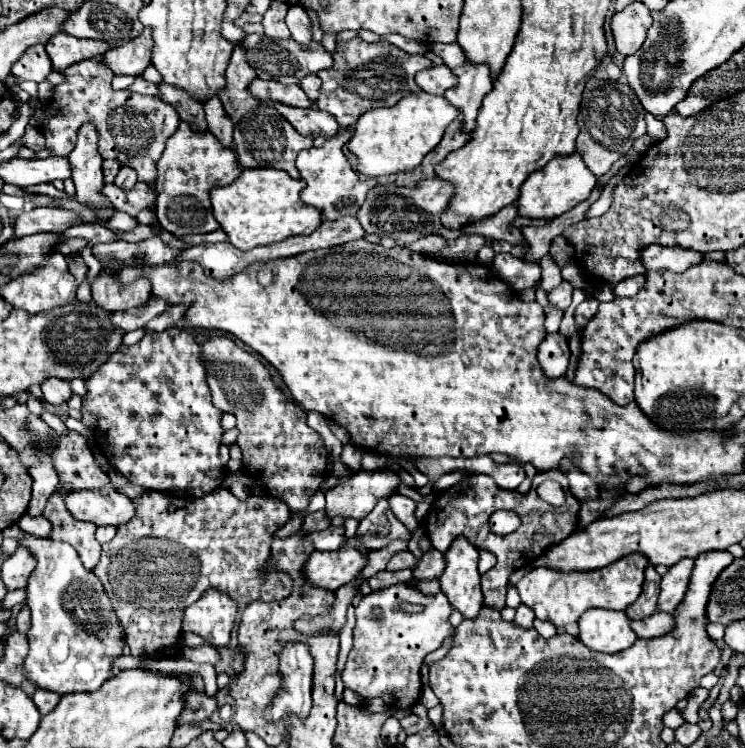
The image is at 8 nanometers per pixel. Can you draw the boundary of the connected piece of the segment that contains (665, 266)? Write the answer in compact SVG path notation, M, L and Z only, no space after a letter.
M647 246L641 250L641 258L647 270L671 270L671 272L685 272L687 268L701 264L705 256L695 250L687 248L667 248L667 246Z

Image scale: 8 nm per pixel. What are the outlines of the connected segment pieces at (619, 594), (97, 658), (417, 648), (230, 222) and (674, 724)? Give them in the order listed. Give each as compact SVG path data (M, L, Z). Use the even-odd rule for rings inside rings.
M641 552L629 554L605 568L589 570L589 572L559 572L555 568L539 566L527 572L517 582L517 590L521 602L527 604L537 618L549 620L555 626L565 626L569 622L577 622L581 614L589 608L625 610L633 600L639 598L647 566L649 566L649 558Z
M25 534L25 540L21 540L21 544L27 546L37 558L37 568L33 570L27 584L31 628L27 632L29 654L23 662L25 678L31 680L37 688L51 690L57 694L97 690L105 680L111 678L113 660L123 654L123 646L125 646L125 628L117 618L111 600L103 590L103 584L91 570L87 570L81 564L73 546L65 546L65 542L55 542L51 538L37 538L33 534Z
M411 578L411 582L407 584L395 584L383 590L372 591L369 596L365 596L361 600L361 604L355 608L357 614L357 626L353 630L353 650L349 652L345 670L341 674L345 688L357 692L363 698L381 698L391 710L407 710L413 704L419 702L421 696L421 666L427 654L435 652L437 648L441 648L445 638L453 638L455 628L449 622L453 608L449 606L445 594L439 590L437 594L423 594L417 588L417 578ZM411 603L421 604L425 610L419 614L405 614L401 610L397 610L397 604ZM373 608L381 608L381 616L376 618L373 614Z
M273 168L243 170L241 176L223 188L213 190L211 204L213 214L221 228L229 236L229 242L239 250L251 250L255 246L265 246L281 242L289 236L307 236L315 232L321 224L321 210L301 202L299 192L305 188L303 180L293 180L289 174Z
M677 707L672 708L663 717L663 724L665 727L669 727L676 730L679 726L684 724L686 721L681 715L681 710Z

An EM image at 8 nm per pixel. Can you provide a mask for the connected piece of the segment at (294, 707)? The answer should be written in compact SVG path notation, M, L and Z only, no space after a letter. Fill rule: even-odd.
M287 642L281 650L279 658L279 674L281 674L281 688L275 694L275 698L269 702L269 706L263 712L263 718L267 722L277 722L285 714L295 714L297 718L305 720L311 712L313 700L311 700L311 688L313 688L313 656L309 652L309 646L305 642Z

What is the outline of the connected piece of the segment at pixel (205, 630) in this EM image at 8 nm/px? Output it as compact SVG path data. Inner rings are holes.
M207 590L183 612L183 630L199 634L211 646L227 646L237 604L219 590Z

